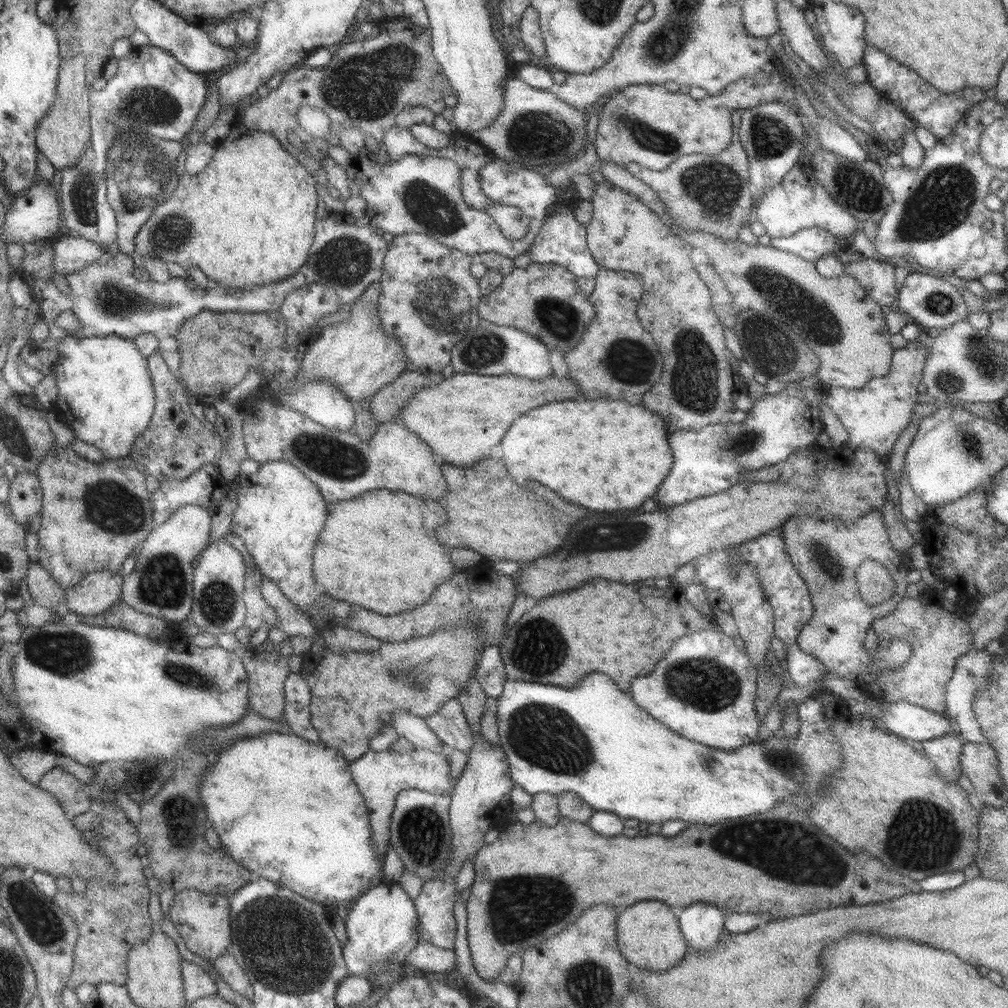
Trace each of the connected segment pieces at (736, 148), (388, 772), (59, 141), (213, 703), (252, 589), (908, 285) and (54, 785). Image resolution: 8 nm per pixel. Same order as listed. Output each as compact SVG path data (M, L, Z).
M742 108L730 112L731 119L731 142L725 150L714 155L688 154L677 157L669 166L662 171L649 170L636 163L629 163L626 169L631 176L638 178L647 186L650 186L662 202L664 213L668 216L670 224L678 226L680 230L699 230L717 236L720 240L735 240L738 238L739 229L748 224L753 216L753 200L751 187L749 186L748 158L739 140L740 115Z
M399 737L378 753L371 752L348 764L353 782L364 798L365 808L367 808L367 818L371 826L371 839L369 840L373 842L371 846L380 859L387 852L390 817L394 808L395 795L400 790L417 789L429 794L449 795L454 791L456 780L454 781L449 775L449 751L445 753L447 755L420 749L403 737Z
M78 53L69 60L61 60L56 80L56 95L52 107L39 121L34 134L36 149L53 165L63 170L77 162L89 145L91 127L89 122L89 86L84 79L84 56Z
M45 622L39 627L23 627L16 645L18 651L12 666L14 693L21 708L20 719L29 726L31 741L35 748L69 756L85 766L111 760L135 762L145 756L159 760L179 758L191 736L206 728L233 724L250 708L248 676L239 652L227 651L217 644L207 648L186 641L162 645L113 627Z
M258 566L247 567L244 576L244 589L242 599L245 606L244 626L249 630L257 630L266 624L269 627L280 628L278 614L273 608L265 604L265 599L260 595L260 582L264 576Z
M913 269L905 277L903 284L898 288L897 308L909 316L909 319L920 327L932 332L944 330L968 314L965 302L960 291L951 286L942 275Z
M57 766L41 776L38 787L56 798L67 820L71 821L89 810L89 797L85 785Z

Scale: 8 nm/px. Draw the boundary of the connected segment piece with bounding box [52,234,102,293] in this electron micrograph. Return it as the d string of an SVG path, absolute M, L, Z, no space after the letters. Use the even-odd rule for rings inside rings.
M66 234L54 243L53 250L53 282L54 286L63 293L70 290L66 281L66 274L74 273L88 264L97 262L102 255L100 245L85 240L79 235L71 237Z

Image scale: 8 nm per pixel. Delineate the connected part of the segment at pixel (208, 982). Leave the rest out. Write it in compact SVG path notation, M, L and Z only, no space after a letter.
M182 959L180 962L182 991L189 1005L198 998L216 994L215 981L201 967Z

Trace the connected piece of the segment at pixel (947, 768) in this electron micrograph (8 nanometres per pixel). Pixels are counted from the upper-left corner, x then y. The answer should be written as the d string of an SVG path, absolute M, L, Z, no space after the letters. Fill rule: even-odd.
M955 731L942 734L931 740L921 741L923 752L935 765L940 777L946 783L957 782L960 775L960 762L964 741Z

